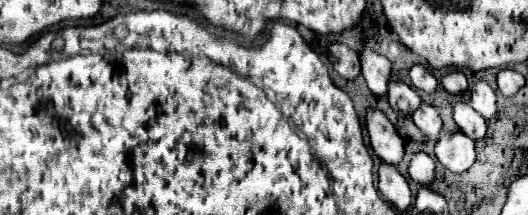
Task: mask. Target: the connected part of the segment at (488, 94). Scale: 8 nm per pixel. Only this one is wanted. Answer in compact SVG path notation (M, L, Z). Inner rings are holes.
M478 80L476 84L470 86L470 92L468 92L468 102L470 106L480 114L484 116L486 120L490 120L494 114L496 114L496 92L482 80Z

